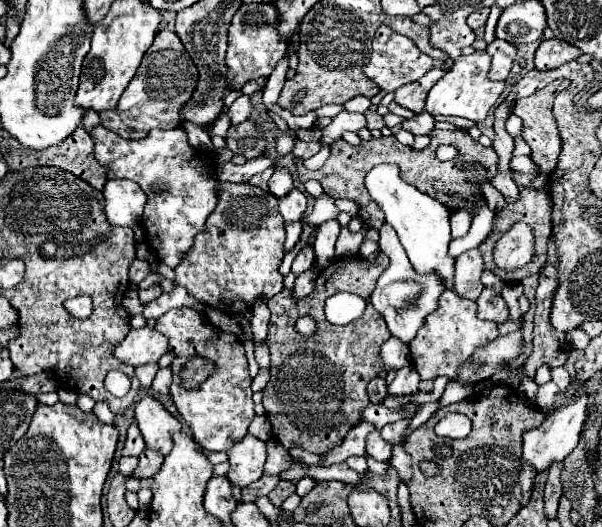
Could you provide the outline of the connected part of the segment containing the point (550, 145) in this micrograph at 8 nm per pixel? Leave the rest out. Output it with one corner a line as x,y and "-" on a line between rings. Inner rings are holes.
556,79
556,81
548,83
544,89
536,91
534,95
524,97
524,99
518,99
518,101
514,103
514,109
512,109
512,113
518,115
518,117
522,119
522,123
524,123
522,137
524,137
524,141
530,145
530,149
532,149
530,157
532,157
532,161
540,167
542,173
550,173
550,171
554,171
554,167
556,167
556,159
558,159
562,141
560,141
560,135
558,135
558,129
556,129
556,121
554,121
554,117
552,117
552,105
554,105
556,95
558,95
560,91
564,91
568,85
570,85
570,79

